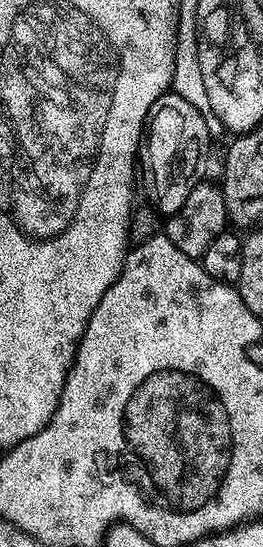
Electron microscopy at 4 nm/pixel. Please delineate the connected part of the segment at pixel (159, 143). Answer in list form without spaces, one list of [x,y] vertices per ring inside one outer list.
[[[174,93],[161,96],[147,116],[145,128],[145,146],[142,158],[147,158],[147,175],[151,178],[151,187],[155,190],[153,206],[160,216],[169,217],[185,205],[185,197],[201,181],[199,170],[207,159],[207,150],[211,147],[211,131],[207,128],[208,116],[193,109],[185,97]]]

